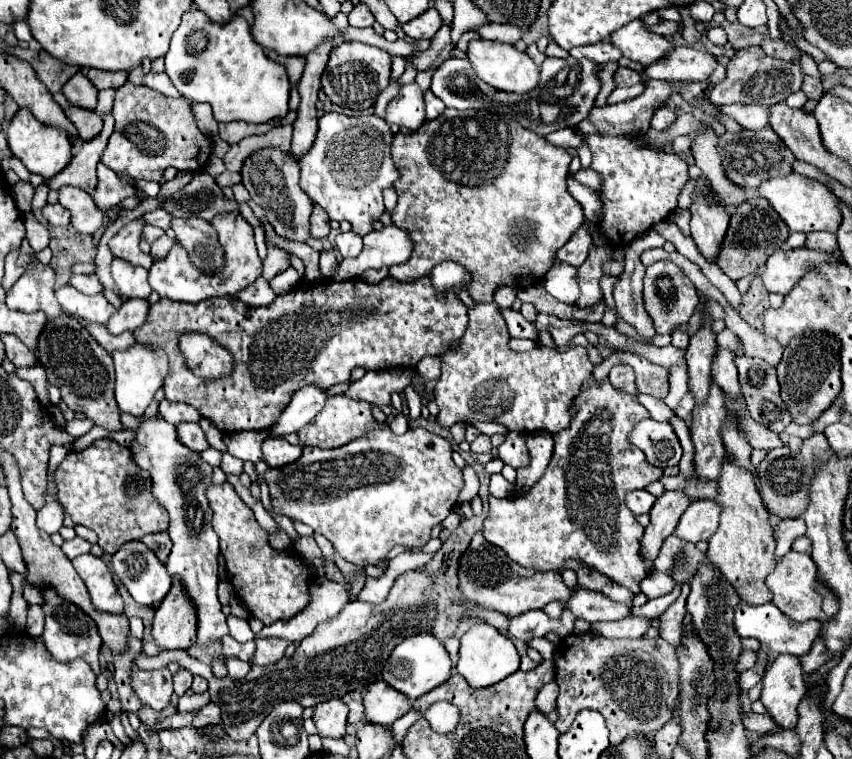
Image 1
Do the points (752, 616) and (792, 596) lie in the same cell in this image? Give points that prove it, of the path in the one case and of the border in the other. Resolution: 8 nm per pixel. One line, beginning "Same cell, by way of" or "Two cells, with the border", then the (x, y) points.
Two cells, with the border (772, 602), (785, 615), (787, 615), (788, 618), (794, 619), (796, 622), (804, 623), (808, 620), (816, 619), (817, 621), (820, 621), (822, 624)

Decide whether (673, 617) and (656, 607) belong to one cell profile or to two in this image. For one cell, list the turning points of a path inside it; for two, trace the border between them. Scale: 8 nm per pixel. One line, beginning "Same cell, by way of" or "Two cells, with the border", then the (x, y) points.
Two cells, with the border (660, 618), (679, 598), (682, 586)

